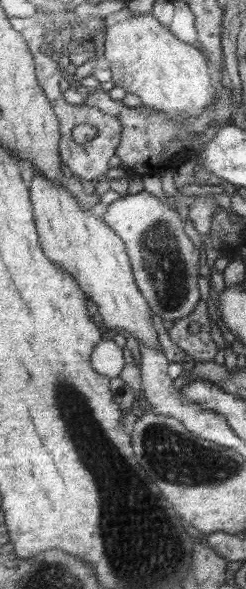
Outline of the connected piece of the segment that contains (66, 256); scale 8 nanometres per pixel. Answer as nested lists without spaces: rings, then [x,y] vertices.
[[[33,168],[34,177],[30,183],[30,200],[33,201],[34,220],[40,236],[42,252],[53,260],[54,264],[62,267],[72,280],[78,283],[82,293],[90,297],[97,306],[96,317],[104,329],[124,329],[135,338],[138,343],[158,349],[154,328],[150,324],[148,306],[144,296],[136,290],[128,254],[124,254],[122,239],[104,223],[92,214],[91,209],[82,209],[78,199],[70,195],[64,185],[52,183],[45,176],[41,176]]]

